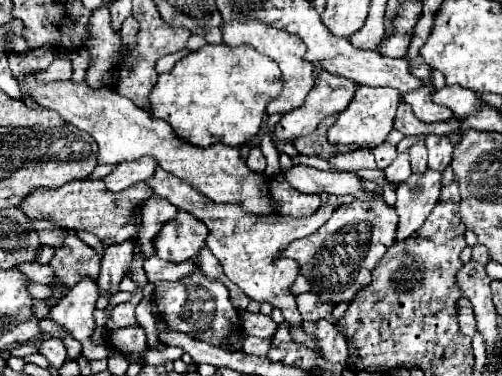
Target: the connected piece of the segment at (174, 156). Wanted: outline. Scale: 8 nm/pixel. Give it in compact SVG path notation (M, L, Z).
M29 74L25 84L21 86L21 92L29 92L43 108L59 112L61 118L65 118L79 130L89 132L99 144L97 164L119 164L119 162L131 162L149 156L157 160L157 164L163 170L181 178L183 182L187 182L191 188L199 190L213 202L241 202L247 212L259 212L259 214L275 212L267 190L269 186L265 186L267 178L255 176L247 168L247 164L241 162L239 148L193 146L181 140L179 136L175 136L173 128L165 120L153 118L147 110L141 110L129 98L119 96L109 86L103 86L101 90L89 90L89 86L85 86L83 82L77 84L71 80L39 86L35 84L33 74Z

